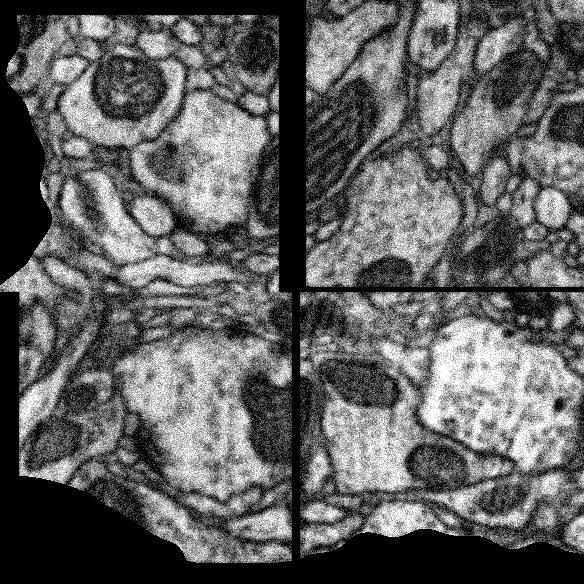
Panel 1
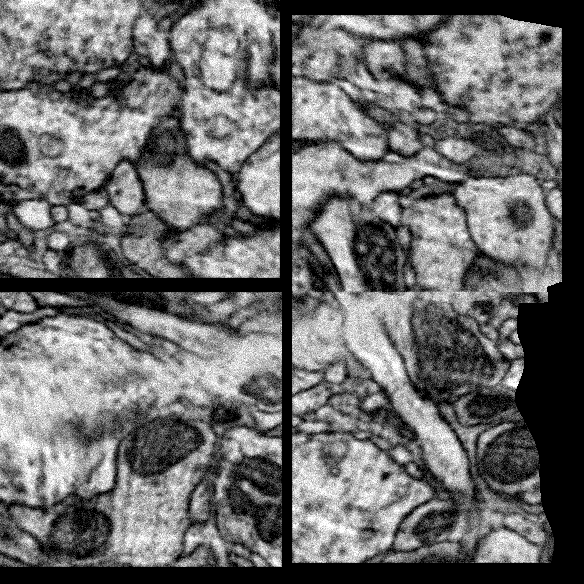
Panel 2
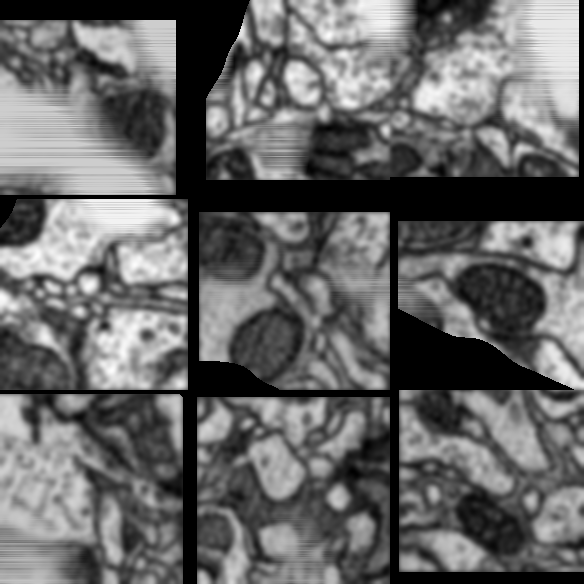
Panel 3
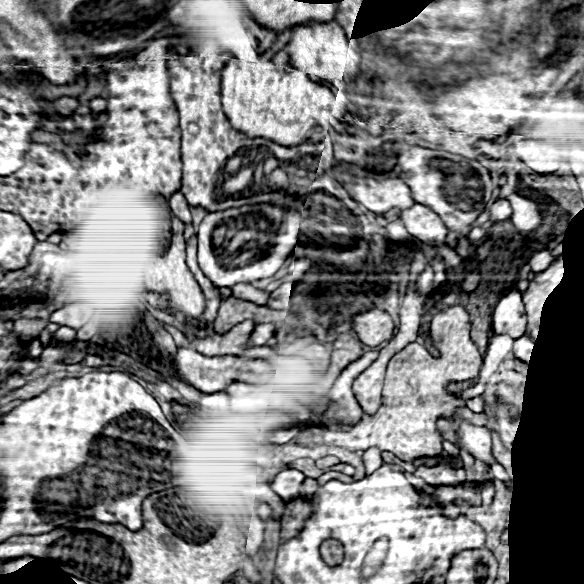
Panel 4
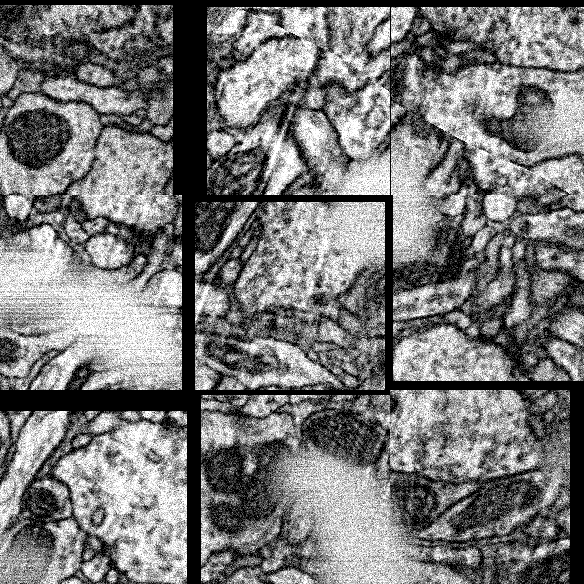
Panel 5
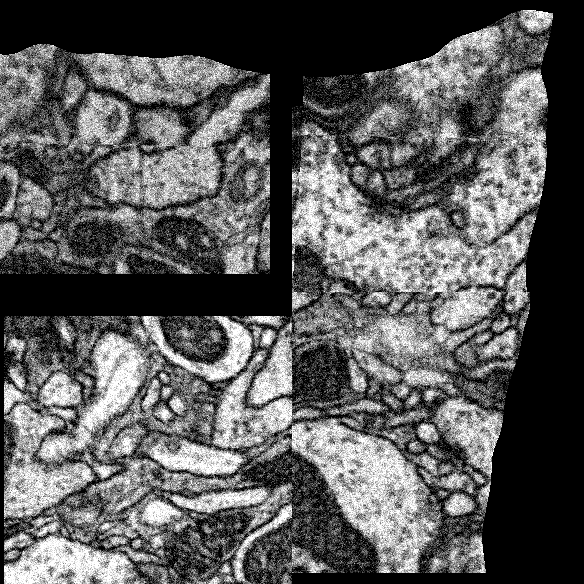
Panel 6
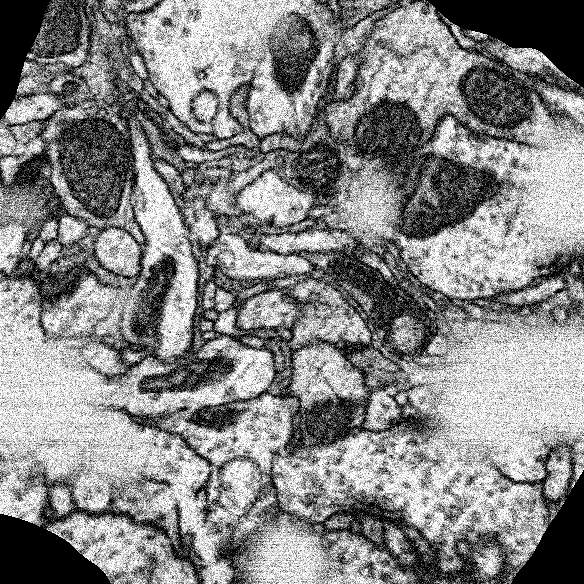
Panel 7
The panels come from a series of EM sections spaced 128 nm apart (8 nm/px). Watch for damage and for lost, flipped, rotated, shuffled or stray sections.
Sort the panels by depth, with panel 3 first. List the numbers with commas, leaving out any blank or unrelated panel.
3, 4, 6, 7, 2, 5, 1

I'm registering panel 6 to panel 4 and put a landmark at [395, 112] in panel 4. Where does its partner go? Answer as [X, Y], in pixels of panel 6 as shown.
[26, 128]

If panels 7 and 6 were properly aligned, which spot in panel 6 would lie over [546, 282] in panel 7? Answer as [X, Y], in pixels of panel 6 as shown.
[428, 480]

